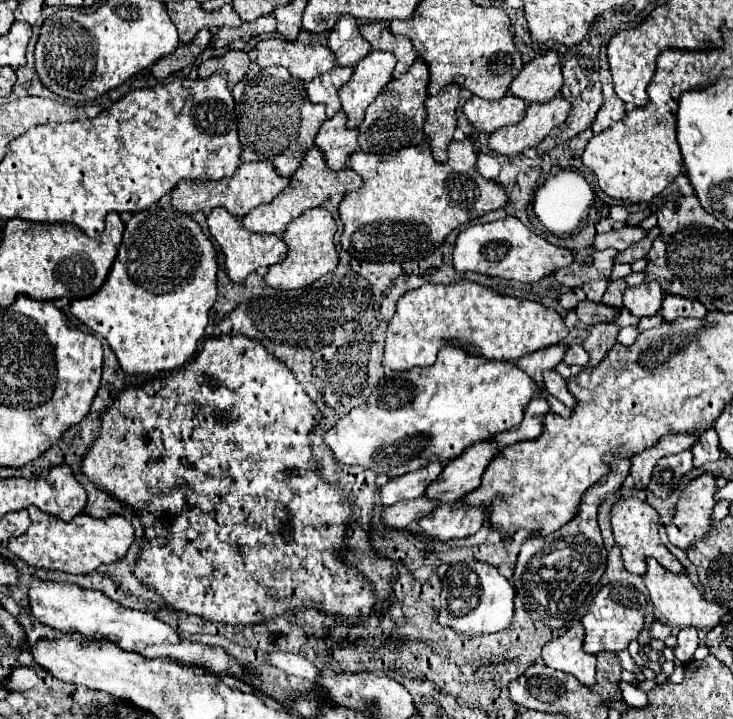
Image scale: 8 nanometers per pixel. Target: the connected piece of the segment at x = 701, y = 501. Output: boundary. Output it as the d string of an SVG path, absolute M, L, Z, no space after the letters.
M710 472L696 476L680 494L676 504L676 514L666 526L668 540L686 550L694 540L702 538L710 528L710 516L714 506L716 480Z

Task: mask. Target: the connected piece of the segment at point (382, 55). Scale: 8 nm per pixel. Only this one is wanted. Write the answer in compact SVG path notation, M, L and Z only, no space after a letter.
M370 52L354 66L352 78L340 88L342 110L348 116L346 126L358 128L364 120L364 110L376 100L384 84L390 82L396 58L390 52Z

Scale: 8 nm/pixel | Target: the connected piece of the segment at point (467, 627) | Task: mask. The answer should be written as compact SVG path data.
M464 560L454 564L446 572L442 584L444 588L440 594L440 614L438 614L440 624L452 626L458 634L464 636L492 634L510 626L516 590L512 582L498 572L498 566L488 564L484 560Z

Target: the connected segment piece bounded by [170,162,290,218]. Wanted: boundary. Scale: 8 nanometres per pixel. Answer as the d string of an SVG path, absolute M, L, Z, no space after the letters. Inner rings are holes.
M246 162L246 164L240 164L240 168L236 170L234 176L222 178L218 182L204 182L204 180L180 182L170 192L170 206L184 214L192 214L198 210L208 212L212 208L224 208L238 218L238 216L248 214L252 208L270 202L280 190L284 190L288 186L288 182L290 182L288 178L276 174L276 170L270 162Z

